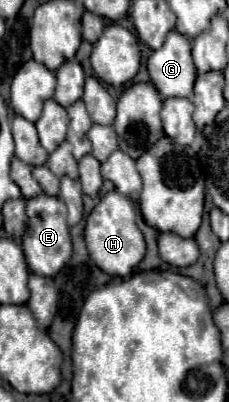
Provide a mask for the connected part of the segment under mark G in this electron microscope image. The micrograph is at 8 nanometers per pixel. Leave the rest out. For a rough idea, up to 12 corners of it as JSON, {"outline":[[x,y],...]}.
{"outline":[[169,31],[147,71],[163,99],[189,97],[189,39]]}

